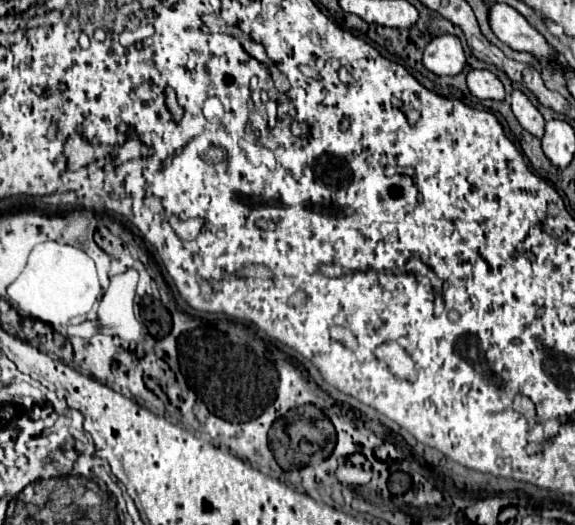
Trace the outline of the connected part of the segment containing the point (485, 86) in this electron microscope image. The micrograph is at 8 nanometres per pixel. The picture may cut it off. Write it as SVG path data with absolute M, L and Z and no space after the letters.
M471 70L467 74L467 86L473 96L477 98L491 98L491 100L503 100L505 88L503 82L491 72L491 70Z

